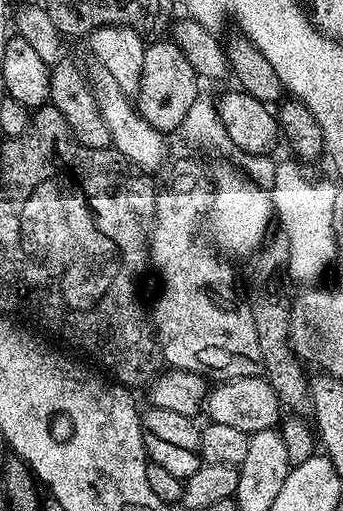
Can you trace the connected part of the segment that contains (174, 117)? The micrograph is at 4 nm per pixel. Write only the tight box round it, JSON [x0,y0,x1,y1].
[137,39,201,134]

